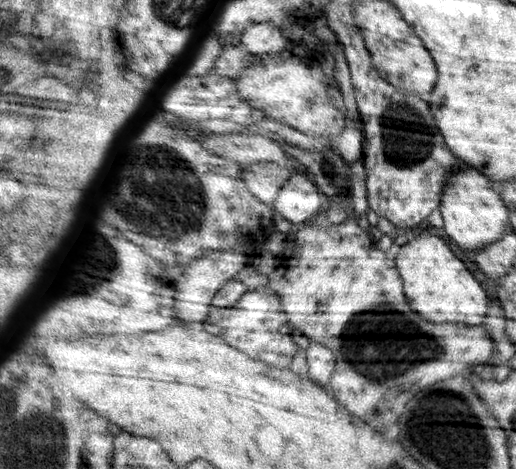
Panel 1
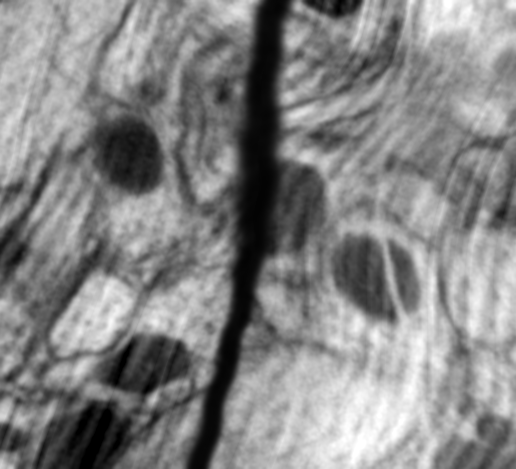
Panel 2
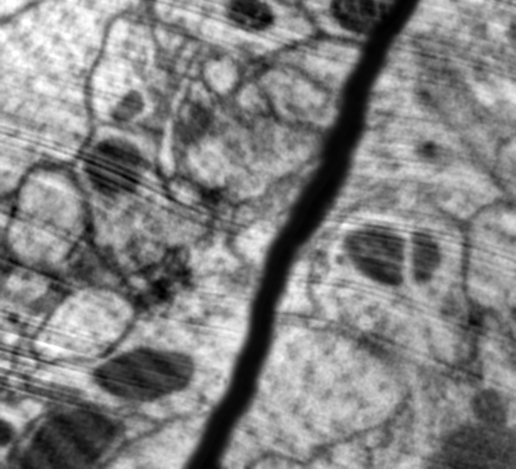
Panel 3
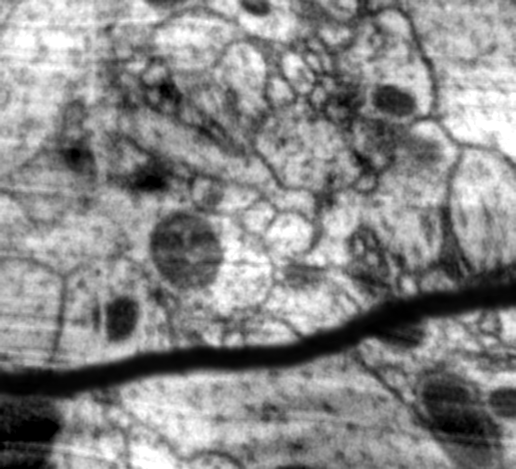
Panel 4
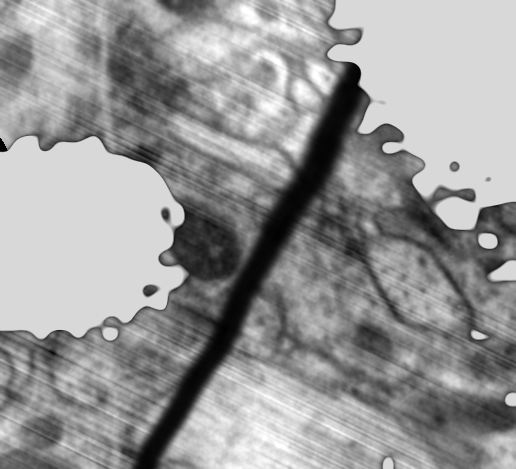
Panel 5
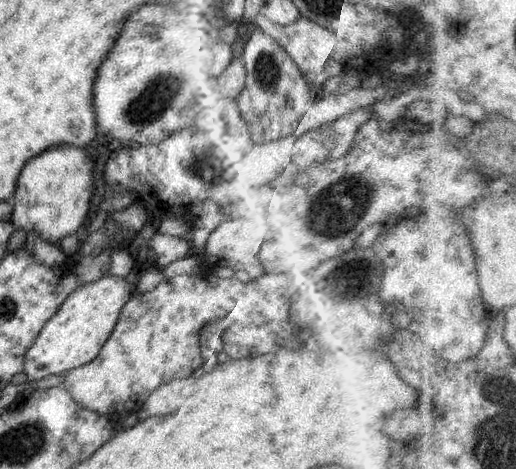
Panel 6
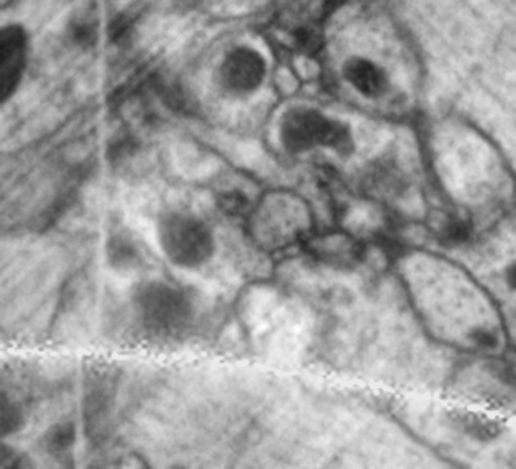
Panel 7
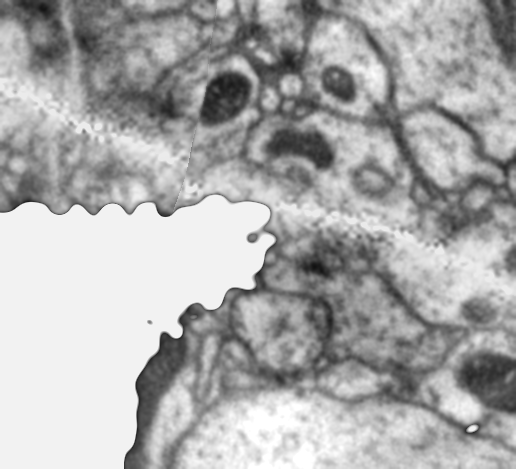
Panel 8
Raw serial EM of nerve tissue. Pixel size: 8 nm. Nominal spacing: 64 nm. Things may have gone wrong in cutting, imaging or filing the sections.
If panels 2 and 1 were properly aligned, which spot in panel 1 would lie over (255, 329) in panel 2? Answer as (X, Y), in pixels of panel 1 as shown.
(216, 323)

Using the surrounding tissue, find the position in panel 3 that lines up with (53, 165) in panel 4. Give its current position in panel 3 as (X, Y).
(462, 114)

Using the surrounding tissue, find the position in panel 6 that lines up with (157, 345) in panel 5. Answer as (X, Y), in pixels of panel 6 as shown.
(383, 302)

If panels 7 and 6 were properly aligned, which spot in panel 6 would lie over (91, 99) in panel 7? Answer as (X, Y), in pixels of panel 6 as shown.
(451, 83)

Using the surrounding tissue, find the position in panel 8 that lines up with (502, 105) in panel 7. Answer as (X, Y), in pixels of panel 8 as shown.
(480, 97)

